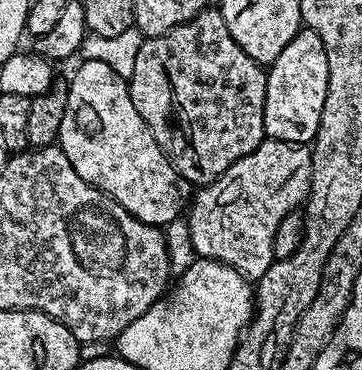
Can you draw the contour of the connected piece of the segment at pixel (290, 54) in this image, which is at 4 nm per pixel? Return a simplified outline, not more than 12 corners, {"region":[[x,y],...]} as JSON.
{"region":[[303,29],[266,71],[264,129],[314,142],[328,60]]}

